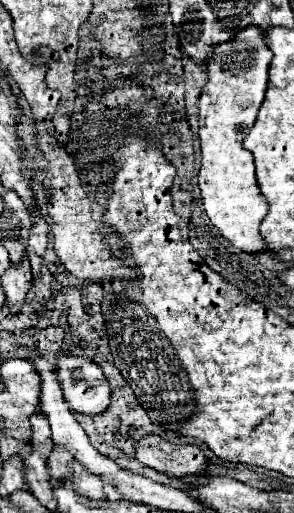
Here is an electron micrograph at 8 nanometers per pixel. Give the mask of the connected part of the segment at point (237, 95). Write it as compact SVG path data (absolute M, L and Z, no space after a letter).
M256 26L242 30L236 42L220 44L214 58L208 62L208 82L198 100L202 150L198 184L204 210L210 222L234 248L254 256L270 252L258 232L260 222L268 212L268 202L256 184L252 154L242 146L242 142L248 136L264 100L270 60L272 52L264 44L264 32Z

